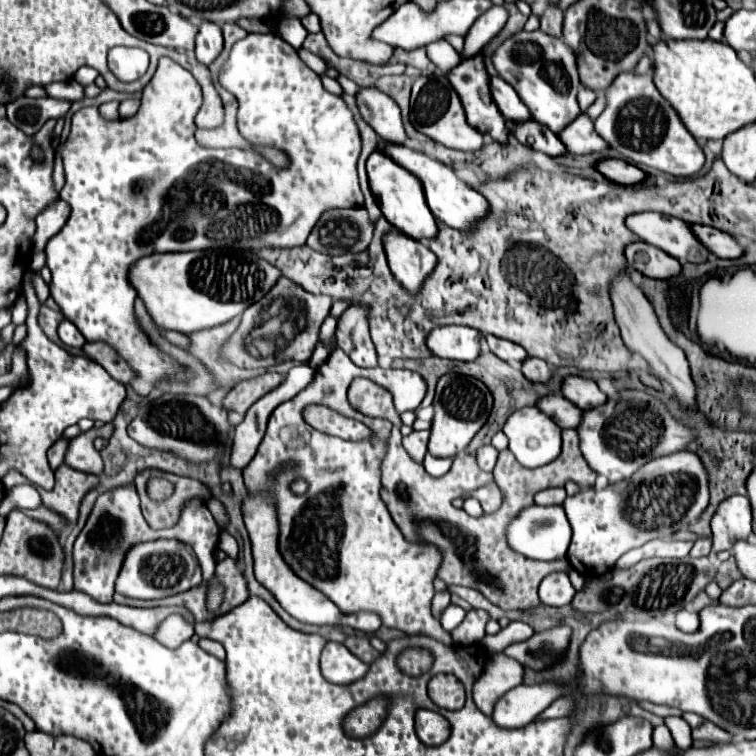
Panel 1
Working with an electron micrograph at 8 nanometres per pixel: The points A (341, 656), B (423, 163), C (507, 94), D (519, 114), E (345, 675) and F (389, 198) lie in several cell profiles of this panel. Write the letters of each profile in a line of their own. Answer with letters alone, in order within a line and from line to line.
A E
B
C D
F

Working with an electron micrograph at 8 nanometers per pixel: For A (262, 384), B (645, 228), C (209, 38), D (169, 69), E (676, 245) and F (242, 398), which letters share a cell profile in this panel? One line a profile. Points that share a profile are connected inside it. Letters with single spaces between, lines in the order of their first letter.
A F
B E
C
D

